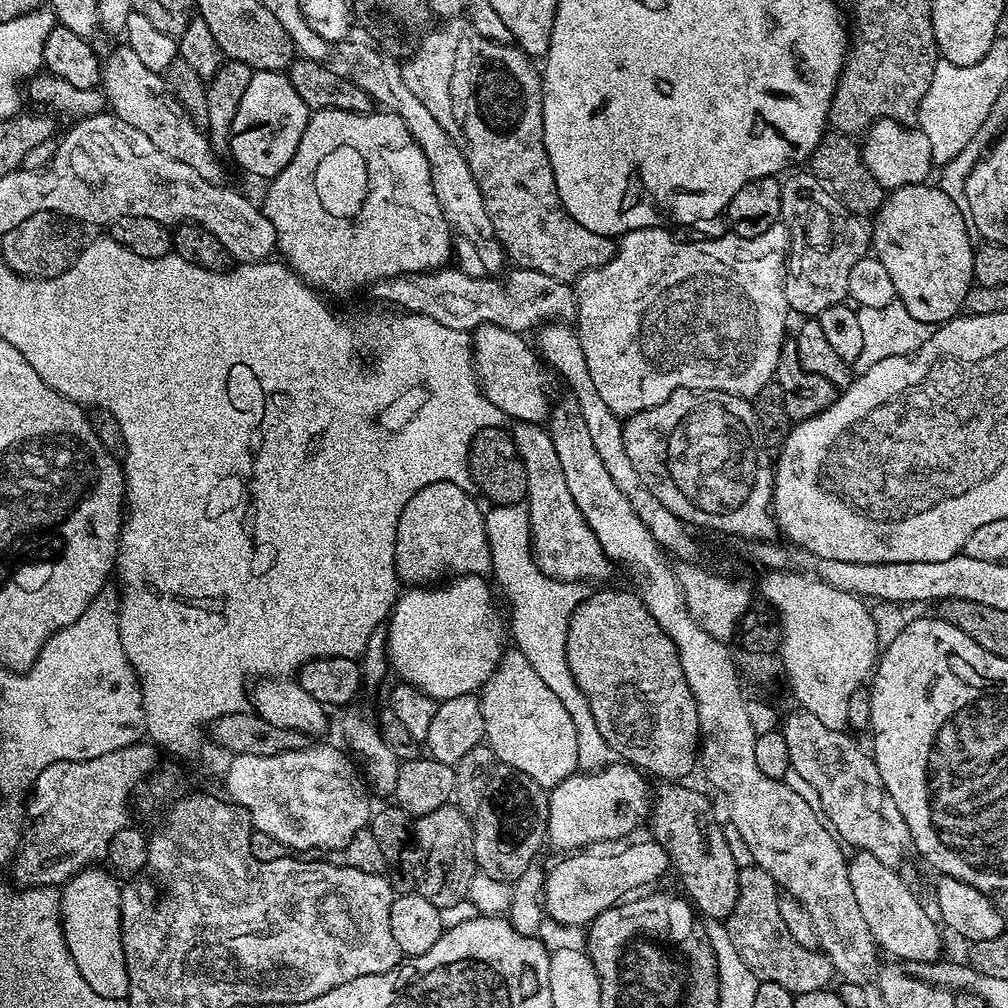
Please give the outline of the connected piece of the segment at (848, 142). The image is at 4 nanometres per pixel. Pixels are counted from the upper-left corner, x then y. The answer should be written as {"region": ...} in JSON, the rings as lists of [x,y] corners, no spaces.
{"region":[[[825,131],[819,146],[812,151],[810,171],[814,178],[818,178],[822,190],[834,194],[834,198],[838,198],[838,202],[842,202],[846,210],[850,210],[858,217],[875,217],[876,212],[884,204],[886,189],[878,183],[874,174],[870,174],[870,170],[866,170],[861,145],[843,132]]]}

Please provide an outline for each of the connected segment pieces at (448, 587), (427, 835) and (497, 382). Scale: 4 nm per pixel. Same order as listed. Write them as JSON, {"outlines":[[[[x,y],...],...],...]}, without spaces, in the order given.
{"outlines":[[[[456,574],[451,579],[449,584],[440,582],[435,586],[412,586],[401,591],[386,621],[388,659],[394,672],[400,675],[398,677],[403,683],[412,684],[437,702],[483,688],[506,651],[506,624],[496,613],[496,604],[492,601],[493,585],[480,574]]],[[[446,803],[415,821],[414,844],[417,849],[420,847],[420,856],[424,859],[424,873],[414,888],[415,895],[426,898],[426,902],[441,910],[464,904],[470,880],[478,871],[474,858],[472,820],[455,803]]],[[[481,324],[472,334],[473,364],[476,367],[476,378],[480,381],[480,388],[498,406],[505,417],[513,418],[518,422],[544,422],[550,415],[550,403],[548,404],[548,388],[544,385],[544,372],[541,361],[535,351],[526,344],[526,339],[521,333],[506,330],[494,324]]]]}

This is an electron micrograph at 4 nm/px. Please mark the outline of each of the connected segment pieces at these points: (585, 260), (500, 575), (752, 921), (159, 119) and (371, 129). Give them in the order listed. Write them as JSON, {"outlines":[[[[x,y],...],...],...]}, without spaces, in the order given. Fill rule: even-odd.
{"outlines":[[[[448,18],[443,21],[441,28],[433,27],[424,33],[424,39],[420,41],[419,48],[403,61],[401,67],[402,78],[405,79],[411,93],[415,95],[426,106],[427,110],[438,120],[439,126],[445,128],[446,134],[460,148],[462,154],[468,160],[470,173],[478,184],[478,190],[481,191],[482,198],[485,200],[486,213],[490,216],[490,221],[494,224],[494,233],[496,233],[498,242],[504,247],[507,259],[517,268],[526,270],[539,270],[542,274],[550,274],[550,278],[559,280],[575,281],[582,273],[588,272],[591,268],[602,266],[610,262],[610,258],[616,253],[616,244],[613,237],[594,234],[586,230],[586,226],[578,226],[574,218],[566,214],[562,202],[558,198],[558,190],[554,182],[554,170],[550,170],[550,158],[544,149],[544,135],[542,134],[542,102],[544,101],[544,81],[539,67],[534,65],[533,57],[527,56],[521,48],[516,47],[515,43],[499,44],[490,42],[490,38],[482,38],[478,30],[467,18]]],[[[523,503],[518,504],[497,504],[489,507],[484,512],[484,525],[486,526],[486,542],[490,546],[490,562],[492,563],[490,569],[491,579],[494,581],[495,587],[504,591],[504,596],[508,599],[508,604],[512,607],[512,624],[510,620],[510,640],[514,643],[515,651],[521,652],[526,658],[526,662],[530,662],[530,666],[534,666],[535,672],[538,673],[538,678],[542,678],[542,682],[546,682],[546,686],[550,686],[550,690],[554,690],[554,694],[558,694],[559,700],[562,701],[562,706],[566,706],[566,710],[570,714],[570,719],[574,722],[574,730],[578,734],[578,762],[576,763],[577,769],[581,773],[587,774],[590,772],[598,772],[602,768],[608,767],[617,759],[616,752],[610,746],[610,742],[606,742],[606,738],[602,738],[601,731],[598,730],[598,722],[594,722],[594,714],[590,714],[590,702],[586,702],[586,694],[582,694],[582,690],[578,686],[578,682],[574,682],[574,674],[570,674],[570,666],[568,665],[568,659],[566,658],[566,634],[568,633],[568,627],[570,626],[570,618],[574,614],[576,607],[584,601],[590,594],[589,589],[583,583],[574,580],[555,580],[550,578],[542,569],[536,564],[536,559],[532,556],[532,527],[530,526],[530,518],[528,517],[528,509]]],[[[755,866],[741,867],[738,902],[726,921],[730,942],[734,942],[742,962],[750,966],[759,981],[778,982],[778,986],[786,986],[786,990],[794,994],[827,989],[830,975],[828,958],[820,950],[800,946],[790,936],[778,910],[781,895],[781,889],[776,887],[774,878],[770,878],[766,870]]],[[[120,46],[109,54],[108,60],[102,64],[102,91],[111,115],[122,118],[134,130],[142,130],[162,154],[170,154],[170,158],[178,158],[178,162],[186,162],[186,166],[194,166],[206,182],[224,184],[224,168],[220,165],[221,157],[212,151],[212,143],[208,140],[207,131],[195,124],[186,114],[186,110],[172,95],[165,77],[154,70],[146,70],[146,65],[126,46]]],[[[338,108],[315,109],[309,115],[308,125],[302,134],[302,142],[298,142],[298,150],[294,150],[294,158],[290,158],[286,170],[272,177],[267,188],[268,193],[264,196],[262,211],[266,214],[266,218],[270,218],[270,226],[274,226],[276,231],[279,255],[283,257],[292,271],[297,272],[305,282],[321,293],[333,292],[336,296],[344,296],[347,292],[356,292],[364,287],[367,289],[377,280],[385,280],[398,274],[431,272],[434,268],[445,267],[453,259],[454,232],[439,208],[438,199],[435,198],[426,154],[422,152],[418,142],[408,132],[406,122],[389,110],[347,112]]]]}

